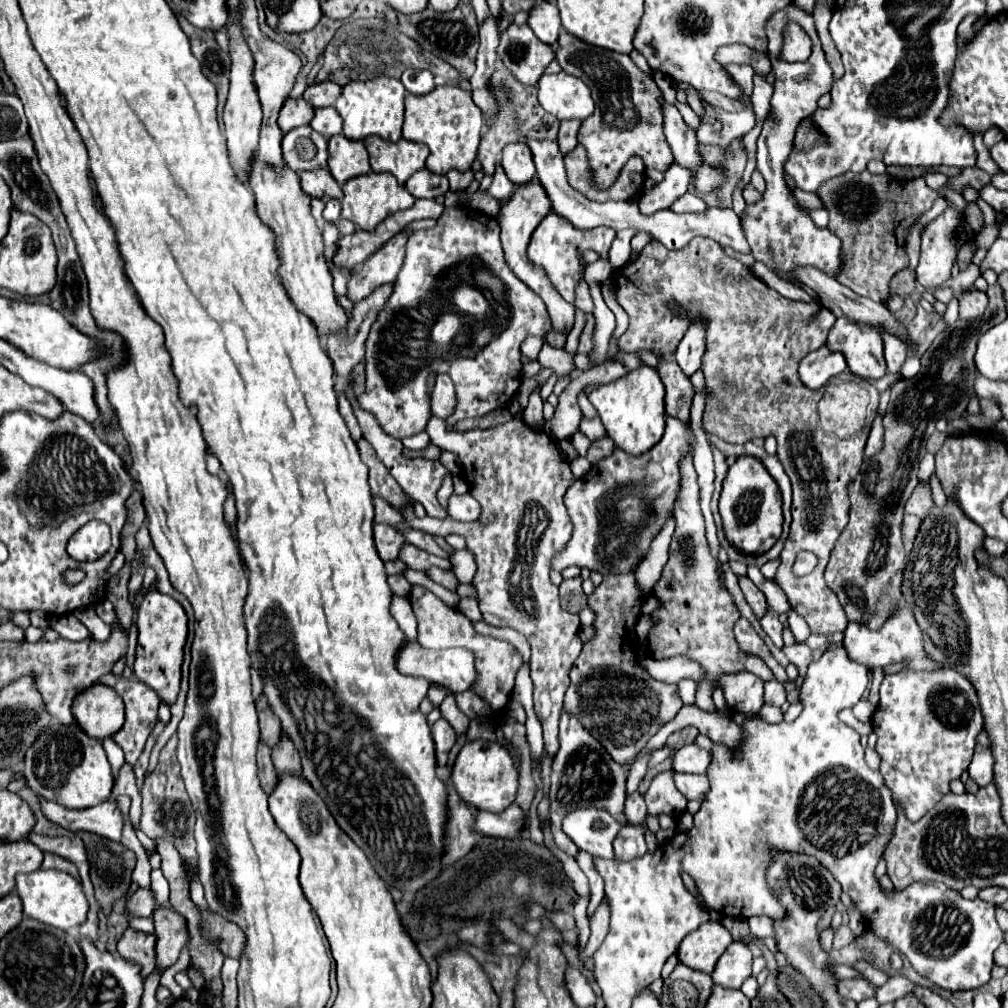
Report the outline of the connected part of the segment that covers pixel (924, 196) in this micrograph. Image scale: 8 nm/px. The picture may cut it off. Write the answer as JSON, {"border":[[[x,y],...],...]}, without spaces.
{"border":[[[867,170],[861,174],[843,172],[829,180],[829,184],[821,184],[817,196],[829,212],[829,230],[841,240],[843,262],[835,280],[875,302],[889,298],[889,280],[901,268],[909,266],[905,242],[911,226],[937,198],[943,198],[943,194],[931,190],[923,178],[901,180],[889,174],[871,174]]]}

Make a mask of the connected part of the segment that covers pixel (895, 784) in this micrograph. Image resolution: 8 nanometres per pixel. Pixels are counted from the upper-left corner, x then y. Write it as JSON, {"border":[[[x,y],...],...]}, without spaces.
{"border":[[[935,668],[933,672],[909,672],[909,670],[901,670],[897,674],[889,674],[885,676],[885,680],[881,682],[881,700],[879,700],[879,706],[877,706],[877,712],[873,716],[873,728],[877,732],[877,752],[881,756],[881,774],[887,782],[887,786],[891,788],[893,792],[893,800],[905,810],[907,818],[911,822],[923,818],[947,792],[949,792],[949,782],[953,778],[959,778],[969,762],[971,762],[971,756],[973,756],[973,750],[975,750],[975,742],[977,742],[977,734],[983,730],[983,716],[981,716],[981,706],[977,704],[977,692],[973,692],[973,684],[969,684],[969,680],[965,680],[965,676],[961,676],[959,672],[953,672],[951,668]]]}

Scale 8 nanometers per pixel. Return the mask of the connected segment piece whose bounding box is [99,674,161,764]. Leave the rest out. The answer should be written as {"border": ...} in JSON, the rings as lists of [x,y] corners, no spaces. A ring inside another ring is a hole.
{"border":[[[107,674],[107,676],[103,676],[99,682],[105,684],[105,686],[109,686],[109,688],[113,688],[113,690],[123,698],[123,702],[125,702],[125,724],[123,724],[123,728],[121,728],[119,732],[113,734],[113,740],[115,740],[115,742],[121,746],[121,750],[125,752],[125,762],[127,762],[127,764],[135,764],[137,758],[139,758],[139,754],[143,752],[143,746],[145,746],[147,736],[151,734],[151,730],[153,730],[153,726],[155,726],[155,722],[157,722],[157,708],[159,708],[159,702],[161,702],[161,700],[159,700],[159,696],[157,696],[147,684],[143,684],[143,682],[135,680],[135,678],[125,680],[125,678],[121,678],[121,676]]]}

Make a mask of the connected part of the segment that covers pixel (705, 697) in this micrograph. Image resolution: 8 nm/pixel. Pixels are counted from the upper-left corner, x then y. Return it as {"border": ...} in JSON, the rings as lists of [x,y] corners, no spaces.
{"border":[[[709,682],[699,684],[699,688],[697,688],[697,706],[705,712],[717,710],[715,704],[713,704],[713,698],[711,698],[711,684]]]}

